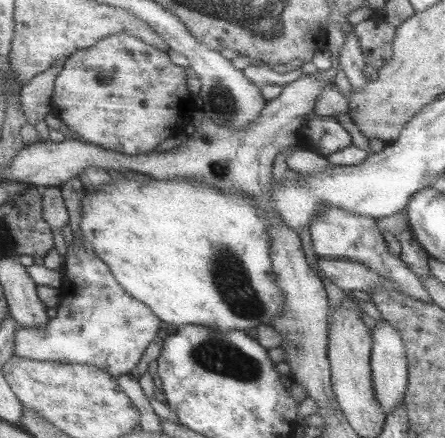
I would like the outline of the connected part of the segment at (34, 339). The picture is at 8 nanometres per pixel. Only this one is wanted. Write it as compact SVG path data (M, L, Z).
M82 228L78 229L78 236L81 241L75 239L67 251L63 273L63 301L57 308L57 315L47 323L47 327L20 327L17 330L16 355L41 361L91 364L109 371L117 378L127 373L135 374L141 357L145 355L145 349L159 335L163 320L152 310L151 306L129 295L127 289L117 281L112 268L97 255L92 244L86 241Z

